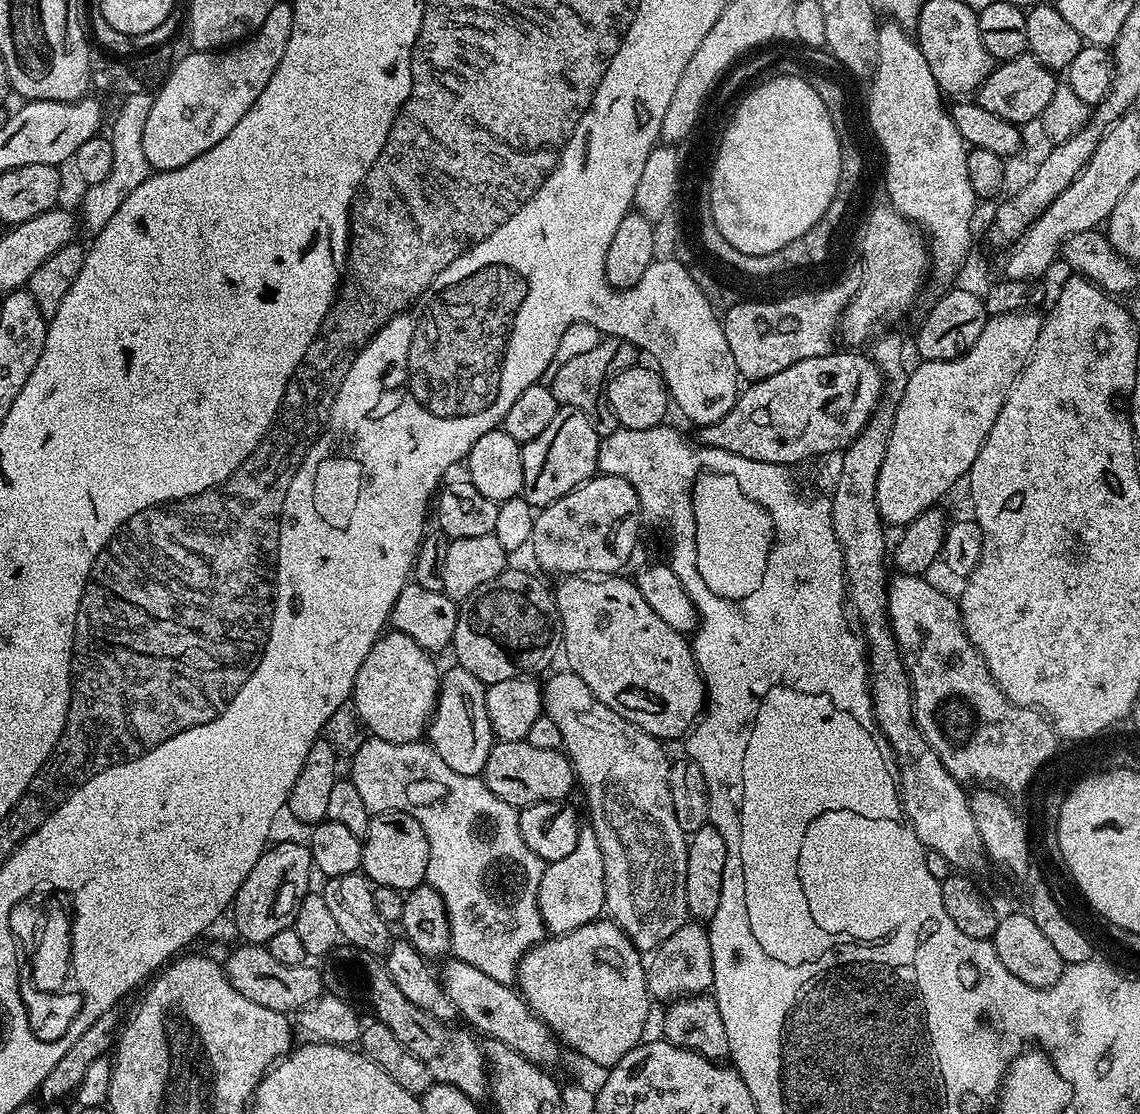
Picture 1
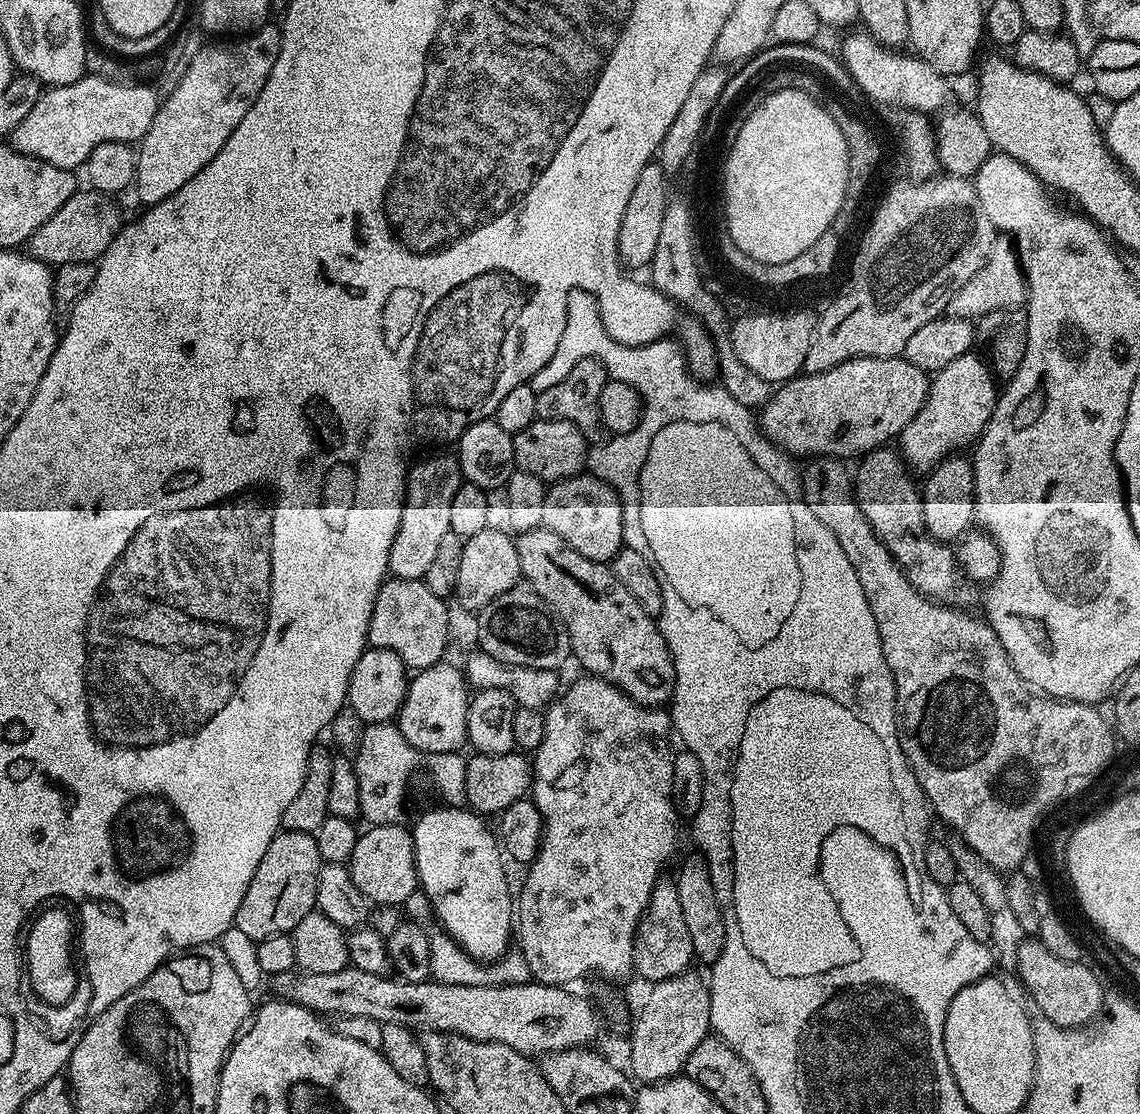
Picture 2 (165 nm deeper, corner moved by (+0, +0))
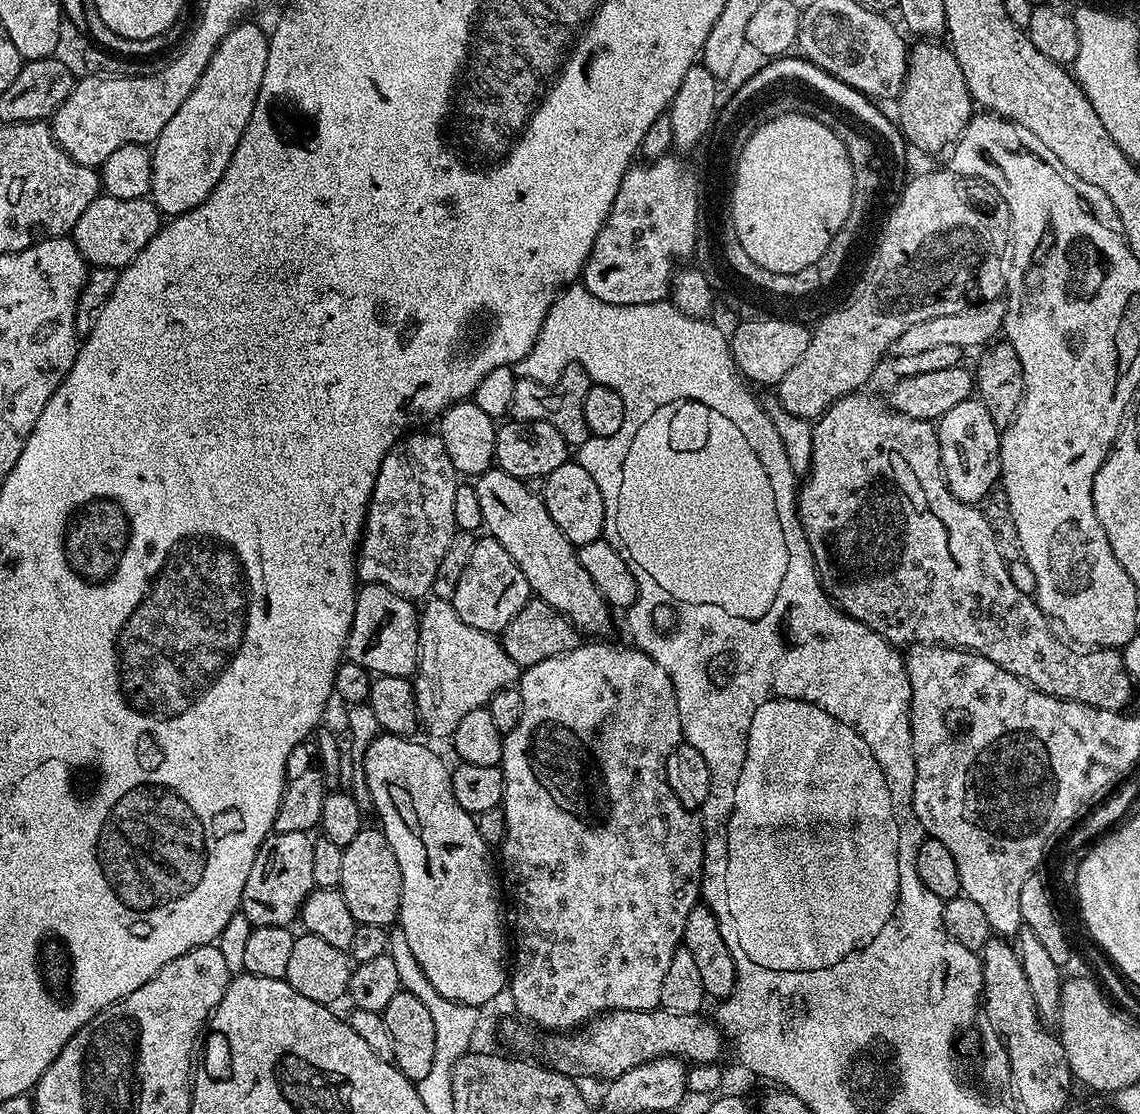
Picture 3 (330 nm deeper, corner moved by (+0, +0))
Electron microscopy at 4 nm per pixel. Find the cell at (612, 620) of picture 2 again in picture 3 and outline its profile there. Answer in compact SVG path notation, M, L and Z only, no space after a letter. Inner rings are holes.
M495 466L475 477L474 487L478 494L478 503L482 505L482 518L487 535L494 537L502 546L502 550L506 550L506 554L510 554L510 558L518 562L518 570L526 574L526 582L532 587L532 596L554 606L554 610L566 616L568 621L581 633L589 632L592 635L589 637L599 637L596 636L599 632L606 631L608 619L614 615L613 609L598 590L598 586L594 586L590 574L586 574L586 566L582 566L577 545L568 541L566 534L562 534L562 530L554 526L554 518L550 518L543 499L537 493L535 496L528 489L531 487L525 481L514 478Z

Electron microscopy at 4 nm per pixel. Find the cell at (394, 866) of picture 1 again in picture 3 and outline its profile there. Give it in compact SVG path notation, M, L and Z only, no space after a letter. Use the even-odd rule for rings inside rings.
M365 826L358 838L343 849L339 890L356 923L395 925L400 914L402 870L398 870L398 858L394 858L394 850L390 850L390 842L386 842L383 831L376 826Z

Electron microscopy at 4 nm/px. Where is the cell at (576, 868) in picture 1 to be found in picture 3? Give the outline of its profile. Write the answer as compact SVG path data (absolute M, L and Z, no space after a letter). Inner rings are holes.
M581 642L566 654L546 658L521 671L518 687L522 694L522 718L518 718L514 730L503 733L502 758L498 765L504 771L502 807L506 818L506 838L498 846L498 864L502 869L507 899L508 896L512 899L510 916L516 919L516 965L510 968L510 992L512 988L512 1000L521 1012L519 1015L537 1029L575 1030L601 1012L660 1007L662 981L666 978L666 970L670 970L674 954L682 947L686 918L690 918L690 910L701 899L704 883L701 817L693 809L682 806L682 802L674 798L670 782L666 782L666 758L670 758L673 750L682 743L674 686L666 670L639 648L596 643L600 642Z

